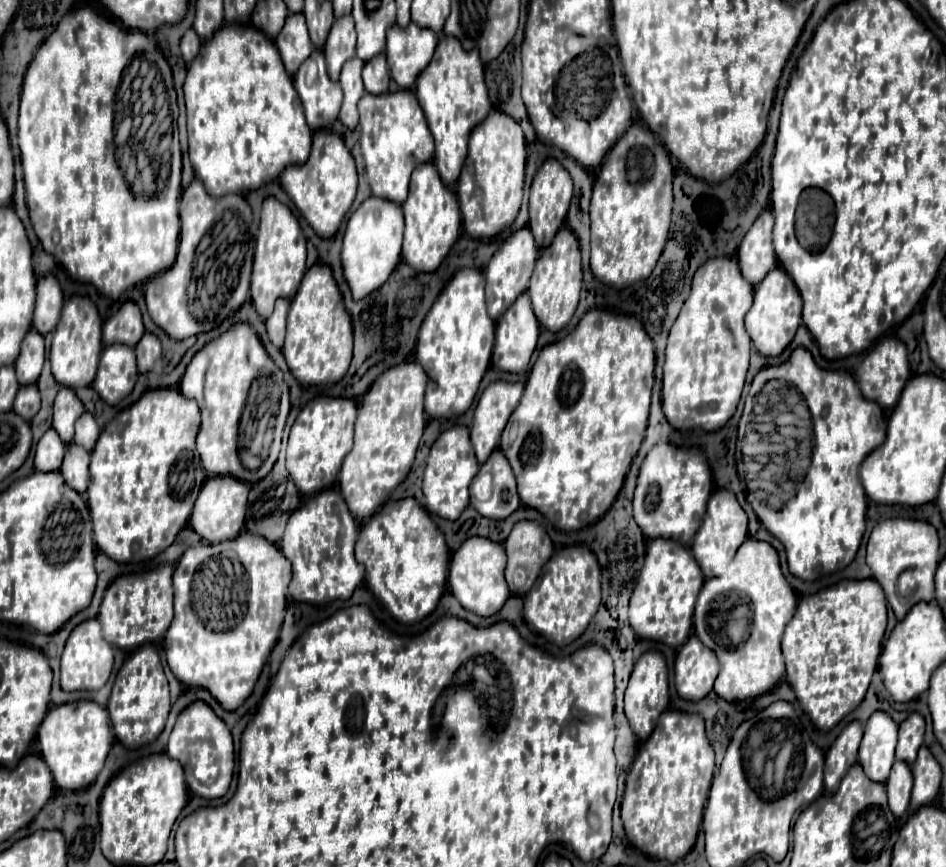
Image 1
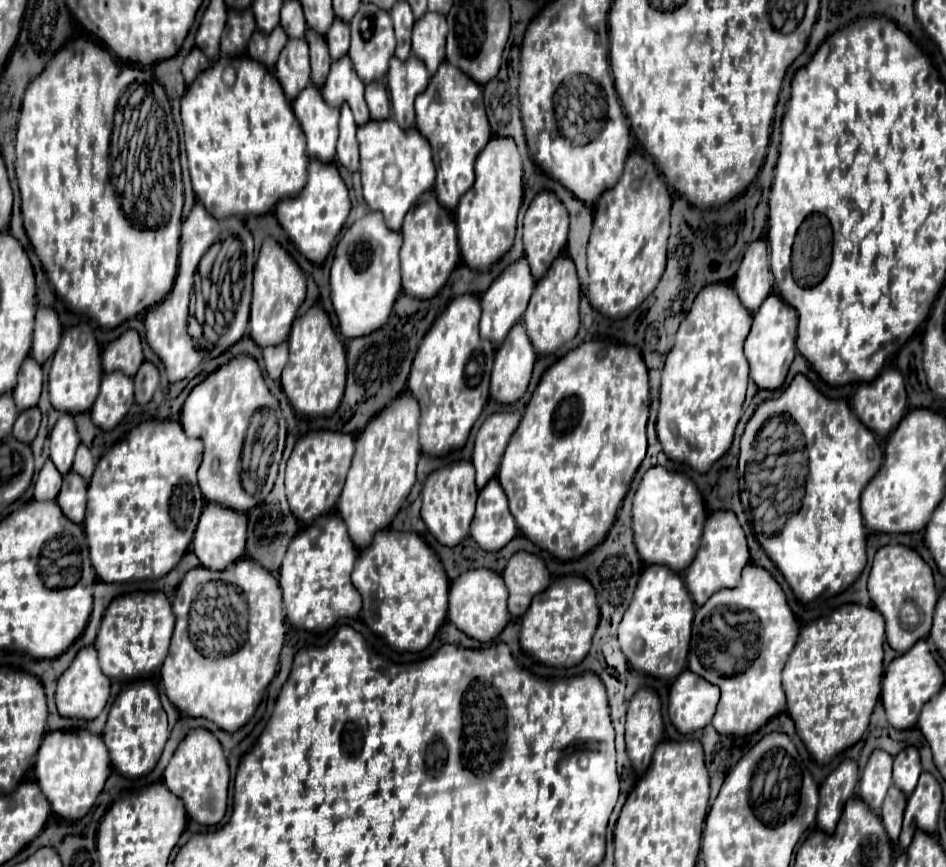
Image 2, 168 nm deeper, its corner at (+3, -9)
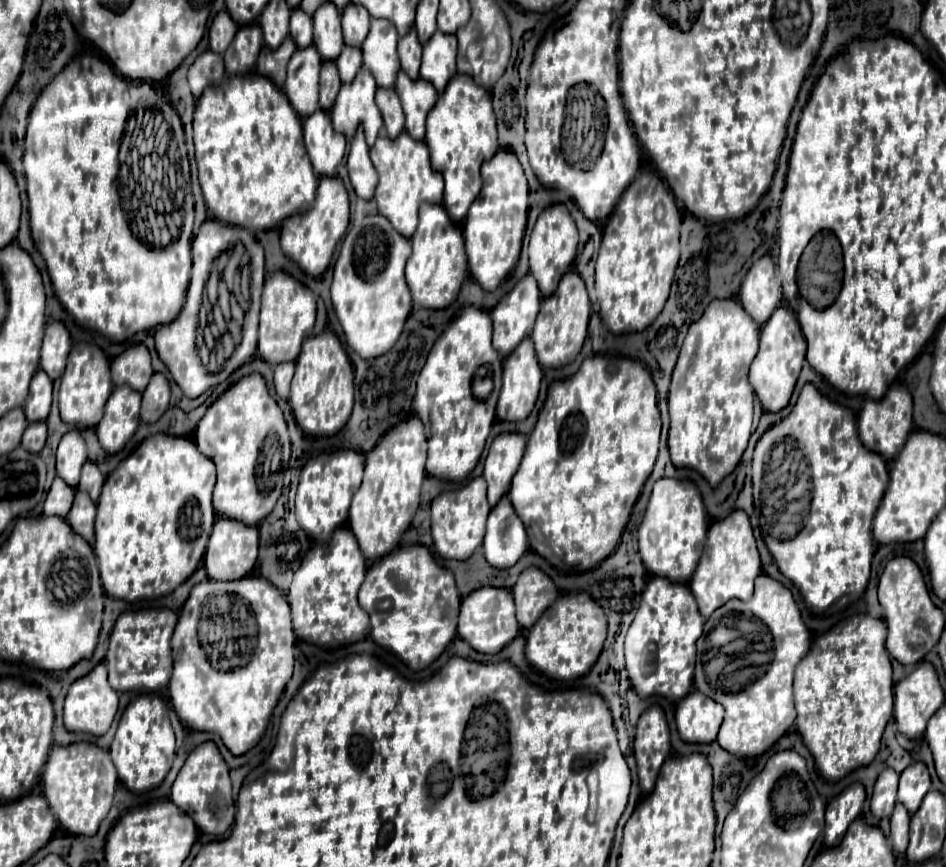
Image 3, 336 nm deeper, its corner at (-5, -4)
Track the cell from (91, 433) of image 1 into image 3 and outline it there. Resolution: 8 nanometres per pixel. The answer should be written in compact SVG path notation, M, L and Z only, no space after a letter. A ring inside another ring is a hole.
M86 461L86 465L82 467L82 479L80 479L78 489L86 491L90 495L90 499L96 503L100 497L102 485L104 485L104 475L100 473L100 469L94 463Z

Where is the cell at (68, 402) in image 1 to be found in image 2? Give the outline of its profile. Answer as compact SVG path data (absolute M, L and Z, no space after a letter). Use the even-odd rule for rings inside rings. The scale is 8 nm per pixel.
M68 412L60 414L58 422L50 432L50 458L62 474L66 474L72 468L74 450L78 444L80 444L80 436L72 414Z

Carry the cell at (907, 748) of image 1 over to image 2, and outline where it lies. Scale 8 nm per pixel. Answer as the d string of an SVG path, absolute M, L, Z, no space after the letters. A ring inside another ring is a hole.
M906 746L904 750L900 750L896 754L896 758L894 758L894 784L906 796L910 796L914 792L920 772L922 772L922 766L920 766L920 754L918 754L916 746Z

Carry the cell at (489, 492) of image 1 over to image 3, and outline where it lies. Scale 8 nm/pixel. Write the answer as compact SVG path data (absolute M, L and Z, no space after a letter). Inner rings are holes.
M508 497L490 511L484 537L484 557L496 569L510 569L528 549L526 529Z

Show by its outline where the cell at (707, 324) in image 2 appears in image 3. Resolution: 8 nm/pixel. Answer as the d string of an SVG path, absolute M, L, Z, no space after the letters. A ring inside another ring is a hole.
M736 299L712 301L706 307L706 313L694 325L690 325L690 333L686 335L686 341L682 343L682 353L678 355L668 395L668 449L672 465L698 471L710 483L712 489L716 489L722 483L722 479L736 469L752 435L754 391L748 383L748 369L758 353L758 333L760 327Z

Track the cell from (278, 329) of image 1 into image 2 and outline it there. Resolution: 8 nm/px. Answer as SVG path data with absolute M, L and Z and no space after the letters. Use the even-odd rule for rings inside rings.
M280 342L276 346L264 348L264 362L266 362L266 370L272 376L272 380L280 378L286 358L288 358L288 342Z

